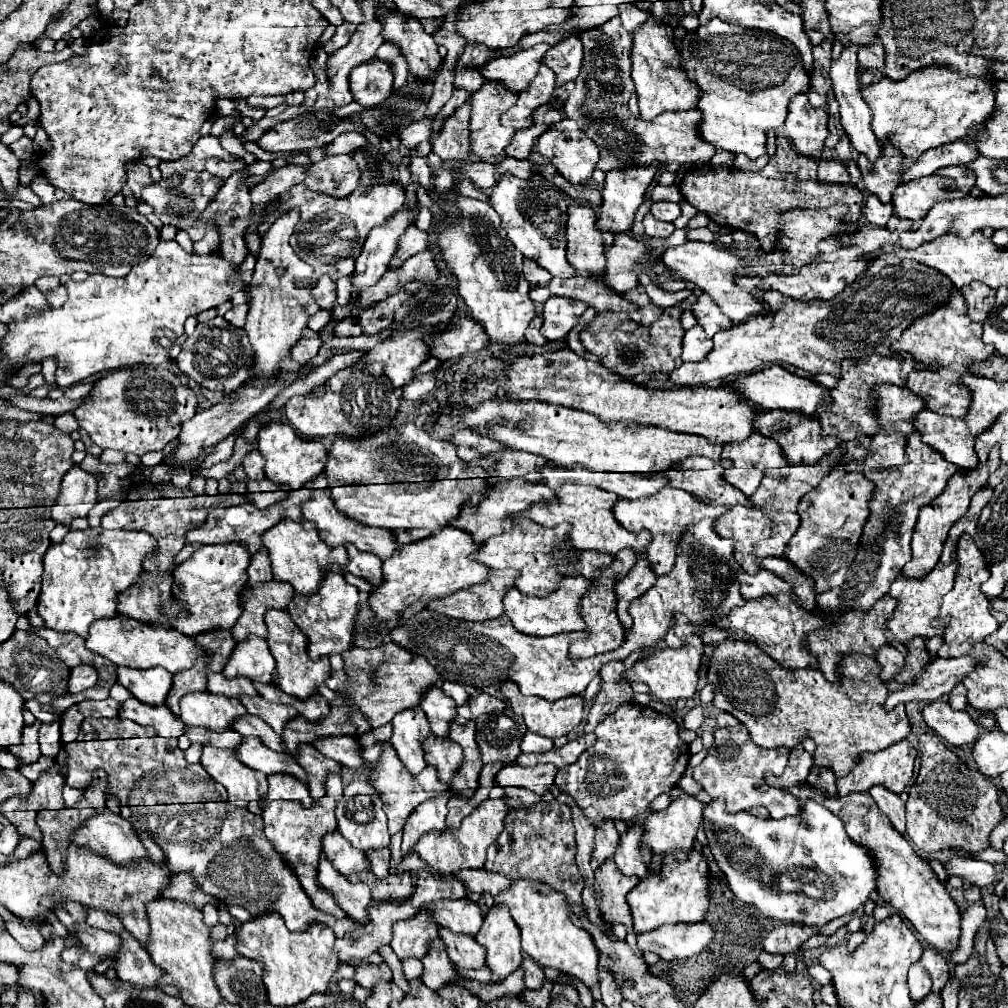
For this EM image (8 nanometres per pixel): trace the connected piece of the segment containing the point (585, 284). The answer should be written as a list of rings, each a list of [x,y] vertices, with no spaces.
[[[574,275],[572,279],[552,279],[548,285],[534,285],[530,289],[530,299],[534,303],[546,303],[548,297],[568,297],[586,301],[598,313],[604,311],[634,311],[638,309],[634,303],[626,301],[612,289],[606,289],[602,281],[588,279],[584,275]]]

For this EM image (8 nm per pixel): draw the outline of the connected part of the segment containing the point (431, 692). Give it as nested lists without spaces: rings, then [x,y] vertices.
[[[432,685],[422,693],[420,709],[426,713],[430,731],[436,737],[448,735],[448,725],[454,721],[454,707],[456,703],[448,695],[444,695],[438,685]]]

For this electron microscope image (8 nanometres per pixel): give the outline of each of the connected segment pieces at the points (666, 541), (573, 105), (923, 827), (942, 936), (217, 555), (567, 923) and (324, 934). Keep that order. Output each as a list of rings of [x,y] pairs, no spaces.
[[[664,487],[660,489],[656,495],[650,497],[642,497],[636,501],[628,501],[628,499],[618,499],[614,503],[614,517],[616,521],[630,531],[650,531],[652,541],[648,545],[648,549],[644,551],[644,557],[650,563],[650,569],[656,575],[664,575],[668,569],[674,567],[674,557],[676,557],[676,545],[678,545],[678,537],[682,537],[682,529],[686,529],[688,523],[694,521],[702,521],[704,517],[710,519],[718,519],[722,513],[726,513],[728,509],[722,505],[706,505],[702,501],[698,501],[696,497],[690,497],[690,493],[682,491],[682,489],[674,489],[674,487]]]
[[[620,17],[582,31],[578,39],[584,45],[584,59],[580,75],[576,77],[576,89],[564,101],[564,113],[574,119],[586,135],[598,145],[600,159],[596,169],[626,169],[632,165],[650,165],[654,159],[660,163],[694,163],[710,161],[716,153],[712,145],[698,141],[690,121],[698,121],[698,113],[690,111],[668,111],[652,121],[634,117],[628,109],[628,99],[634,93],[634,81],[630,77],[630,33],[622,27]]]
[[[934,733],[920,735],[918,745],[922,751],[922,767],[906,801],[906,833],[914,847],[926,853],[944,851],[950,845],[966,851],[988,849],[988,837],[1002,821],[996,783],[982,777],[982,773],[968,769]]]
[[[808,783],[800,787],[786,787],[786,793],[794,795],[798,799],[800,811],[804,811],[808,799],[824,805],[828,811],[836,813],[844,821],[844,829],[848,837],[864,847],[872,857],[876,865],[876,891],[878,895],[894,907],[898,913],[902,913],[918,931],[918,935],[934,949],[938,951],[954,951],[958,947],[960,939],[960,909],[956,901],[948,895],[946,887],[938,881],[930,865],[914,851],[914,847],[906,841],[904,835],[900,835],[882,813],[878,813],[878,807],[874,801],[870,801],[868,793],[848,793],[844,797],[840,795],[826,795],[822,789],[812,787]]]
[[[204,545],[196,549],[184,563],[172,571],[172,597],[182,603],[188,617],[166,617],[170,627],[188,637],[200,633],[210,633],[218,629],[232,629],[242,607],[238,603],[238,593],[248,581],[246,565],[250,563],[250,553],[242,545]]]
[[[512,881],[510,887],[494,897],[494,905],[506,905],[510,909],[512,919],[522,931],[522,949],[540,965],[540,967],[552,967],[556,971],[570,973],[578,977],[586,987],[594,987],[598,983],[598,953],[594,949],[594,943],[590,941],[590,935],[586,929],[578,927],[574,919],[570,917],[570,905],[564,901],[562,893],[556,889],[538,883],[538,881]]]
[[[264,913],[238,927],[236,951],[262,965],[262,981],[268,1001],[272,1005],[290,1007],[314,993],[326,993],[328,983],[338,969],[338,959],[332,953],[334,939],[334,933],[326,925],[312,925],[302,933],[292,933],[276,913]]]

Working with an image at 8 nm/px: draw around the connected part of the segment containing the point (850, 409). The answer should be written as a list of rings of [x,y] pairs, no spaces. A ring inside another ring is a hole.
[[[908,353],[892,354],[889,356],[858,357],[858,359],[844,359],[842,361],[842,375],[838,379],[838,385],[828,389],[830,391],[830,407],[820,407],[816,411],[818,421],[822,425],[824,435],[836,435],[842,441],[850,441],[858,435],[874,435],[880,425],[874,417],[874,405],[870,401],[870,387],[876,383],[890,383],[890,385],[904,385],[912,370],[918,371],[927,369],[922,363],[915,363]]]

